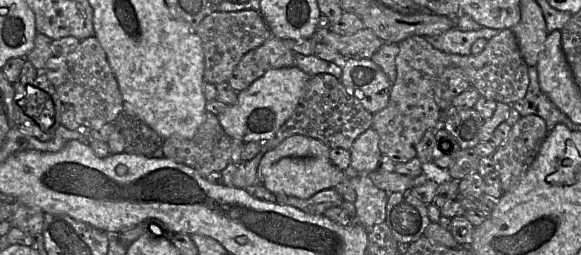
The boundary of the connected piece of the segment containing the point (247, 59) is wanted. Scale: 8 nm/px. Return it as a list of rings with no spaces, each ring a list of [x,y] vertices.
[[[270,35],[261,45],[247,52],[228,79],[230,86],[240,92],[270,69],[295,66],[295,53],[282,39]]]

